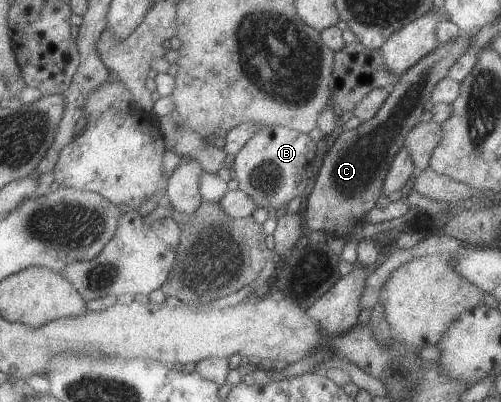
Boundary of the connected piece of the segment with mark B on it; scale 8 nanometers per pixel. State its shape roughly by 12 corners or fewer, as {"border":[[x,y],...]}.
{"border":[[263,125],[231,174],[257,207],[278,210],[306,190],[316,143]]}

